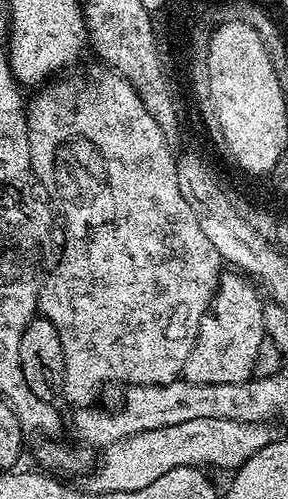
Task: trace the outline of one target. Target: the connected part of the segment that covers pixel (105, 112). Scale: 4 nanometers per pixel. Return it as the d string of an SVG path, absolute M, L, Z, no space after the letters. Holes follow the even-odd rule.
M99 66L99 67L100 67L100 68L92 68L92 69L90 69L90 70L89 70L89 72L84 72L84 73L82 73L82 74L81 74L81 76L68 76L68 75L65 75L65 76L64 76L64 77L63 77L63 78L56 78L56 79L53 79L53 80L52 80L52 81L51 81L51 82L48 82L48 83L45 83L45 84L44 84L44 85L43 85L43 87L41 87L41 88L40 88L40 89L39 89L39 91L37 91L37 92L40 92L40 91L41 91L41 92L40 92L40 93L38 93L38 94L37 94L37 96L36 96L36 97L34 97L34 98L33 98L33 100L31 100L31 99L29 99L29 100L28 100L28 101L27 101L27 104L26 104L26 115L27 115L27 117L28 117L28 137L29 137L29 138L30 138L30 162L31 162L31 163L32 163L32 175L33 175L33 177L35 177L35 179L36 179L36 180L37 180L37 181L38 181L38 180L39 180L39 179L40 179L40 184L41 184L41 186L42 186L42 187L44 187L44 188L45 188L45 190L46 190L46 191L48 191L48 192L49 192L49 194L50 194L50 195L52 195L52 196L53 196L53 198L54 198L54 199L56 199L56 200L57 200L57 202L58 202L58 203L60 203L60 212L61 212L61 214L62 214L62 215L64 215L64 236L65 236L65 240L64 240L64 253L62 253L62 254L61 254L61 256L60 256L60 261L58 261L58 260L59 260L59 256L58 256L58 259L57 259L57 260L56 260L56 261L55 261L55 263L53 263L53 264L52 264L52 265L51 265L51 268L50 268L50 271L49 271L49 272L48 272L48 273L47 273L47 275L45 275L45 277L44 277L44 279L43 279L43 281L42 281L42 283L41 283L41 285L40 285L40 303L39 303L39 305L38 305L38 312L39 312L39 315L40 315L40 316L41 316L41 317L43 317L43 319L46 319L46 320L49 320L49 321L50 321L50 322L54 322L54 326L55 326L55 327L56 327L56 329L57 329L57 330L58 330L58 338L62 338L62 354L63 354L63 355L64 355L64 357L65 357L65 358L66 358L66 374L65 374L65 375L64 375L64 390L63 390L63 393L62 393L62 396L63 396L63 399L65 399L65 398L66 398L66 399L68 399L68 400L69 400L69 402L70 402L70 403L72 403L72 406L92 406L92 405L95 405L95 404L96 404L96 403L97 403L97 400L96 400L96 395L98 395L98 394L99 394L99 392L100 392L100 387L102 387L102 386L103 386L103 384L106 384L106 383L108 383L108 382L109 382L109 381L110 381L110 382L120 382L120 381L122 381L122 380L123 380L123 382L122 382L122 384L123 384L123 385L126 385L126 386L127 386L127 385L130 385L130 384L132 384L132 385L166 385L166 384L169 384L169 383L170 383L170 382L172 382L172 381L174 381L174 380L176 380L176 379L177 379L177 378L178 378L178 377L179 377L179 376L180 376L180 375L181 375L181 374L182 374L182 376L183 376L183 379L185 379L185 380L189 380L189 381L190 381L190 382L198 382L198 383L199 383L199 384L225 384L225 383L226 383L226 382L242 382L242 381L243 381L243 380L250 380L250 379L253 379L253 376L254 376L254 358L258 358L258 346L262 346L262 342L263 342L263 341L264 341L264 340L265 340L265 339L266 339L266 335L265 335L265 333L264 333L264 326L263 326L263 309L264 309L264 307L265 307L265 305L266 305L266 304L265 304L265 301L264 301L264 300L262 300L262 301L260 301L260 296L259 296L259 294L258 294L258 293L256 293L256 288L257 288L257 285L256 285L256 284L255 284L255 283L253 283L253 281L252 281L252 280L251 280L251 279L249 279L249 277L248 277L248 276L247 276L247 275L244 275L244 274L232 274L232 275L236 275L236 276L224 276L224 277L222 277L222 278L221 278L221 280L220 280L220 268L221 268L221 269L222 269L222 267L223 267L223 264L224 264L224 263L223 263L223 260L222 260L222 259L221 259L221 257L220 257L220 255L219 255L219 254L218 254L218 250L216 250L216 249L215 249L215 247L214 247L214 245L213 245L213 244L212 244L212 243L211 243L211 241L208 241L208 240L207 240L207 235L206 235L206 234L205 234L205 233L203 233L203 231L202 231L202 229L200 229L200 228L199 228L199 223L198 223L198 218L196 218L196 217L195 217L195 216L194 216L194 212L193 212L193 211L192 211L192 210L191 210L191 208L190 208L190 204L189 204L189 203L188 203L188 202L186 202L186 198L184 198L184 197L183 197L183 195L182 195L182 190L180 190L180 189L179 189L179 187L178 187L178 178L177 178L177 177L176 177L176 162L177 162L177 157L176 157L176 156L175 156L175 155L173 155L173 156L172 156L172 148L171 148L171 146L170 146L170 145L168 145L168 144L171 144L171 143L170 143L170 140L169 140L169 137L167 137L167 136L165 136L165 134L164 134L164 132L163 132L163 130L162 130L162 129L160 129L160 127L159 127L159 126L158 126L158 122L154 122L154 118L150 118L150 113L149 113L149 112L148 112L148 111L146 111L146 106L142 106L142 98L138 98L138 90L134 90L134 86L132 86L132 85L131 85L131 84L130 84L130 82L129 82L129 81L128 81L128 80L127 80L127 79L126 79L126 78L124 78L124 77L122 77L122 76L120 76L120 75L119 75L119 73L117 73L117 72L113 72L113 71L112 71L112 69L111 69L111 68L109 68L109 67L107 67L107 66ZM211 300L212 300L212 312L213 312L213 314L214 314L214 315L216 315L216 316L208 316L208 317L206 317L206 318L205 318L205 320L204 320L204 325L202 325L202 326L201 326L201 328L200 328L200 324L201 324L201 322L202 322L202 320L203 320L203 318L204 318L204 314L205 314L205 313L206 313L206 312L207 312L207 310L208 310L208 306L209 306L209 304L210 304L210 302L211 302Z

